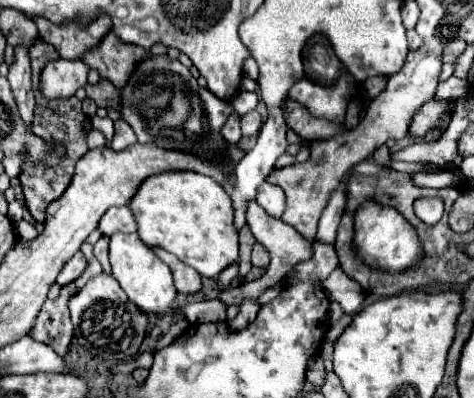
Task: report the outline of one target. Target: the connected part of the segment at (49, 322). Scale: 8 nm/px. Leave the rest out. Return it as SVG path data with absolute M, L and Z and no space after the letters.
M84 248L84 256L88 260L88 268L84 272L84 276L80 276L76 282L62 286L60 296L56 300L46 300L36 324L32 328L32 338L48 344L50 348L54 348L54 352L58 352L60 356L64 356L70 348L70 340L72 340L72 322L70 322L70 310L68 310L68 300L70 296L74 296L74 292L78 292L78 288L86 286L86 282L90 282L90 278L98 276L102 272L102 266L98 264L92 248Z

